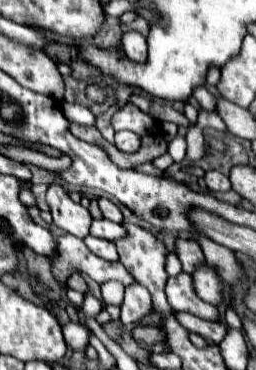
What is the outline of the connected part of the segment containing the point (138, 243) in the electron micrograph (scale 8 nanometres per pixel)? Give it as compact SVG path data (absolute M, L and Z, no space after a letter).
M123 220L123 228L127 230L127 234L119 240L115 240L115 246L117 246L117 252L121 256L121 262L127 266L127 270L133 274L133 278L143 284L145 288L149 288L151 296L153 296L153 306L155 310L171 310L167 300L165 300L165 282L167 282L167 272L165 272L165 258L169 254L169 250L165 248L165 244L153 236L149 230L137 226L137 224L131 224L127 220Z

